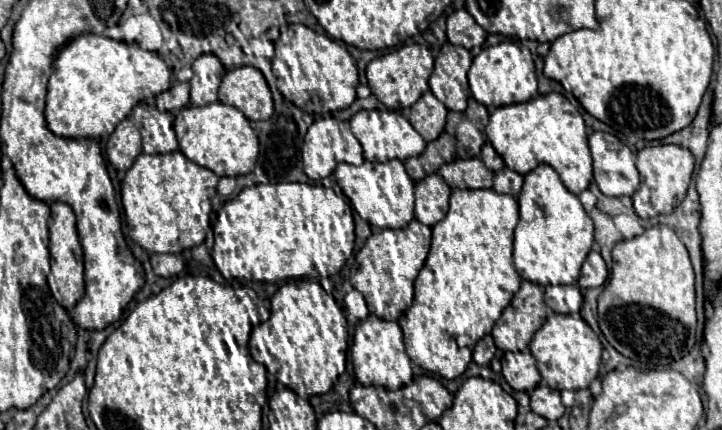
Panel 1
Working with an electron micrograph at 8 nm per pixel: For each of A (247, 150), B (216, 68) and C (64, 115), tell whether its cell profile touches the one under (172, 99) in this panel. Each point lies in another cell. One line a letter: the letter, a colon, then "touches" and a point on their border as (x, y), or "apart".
A: touches (181, 108)
B: touches (189, 92)
C: touches (162, 91)

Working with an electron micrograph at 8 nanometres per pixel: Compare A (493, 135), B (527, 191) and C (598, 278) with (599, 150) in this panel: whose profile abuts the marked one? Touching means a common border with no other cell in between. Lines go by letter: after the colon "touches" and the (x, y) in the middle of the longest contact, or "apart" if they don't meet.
A: touches (591, 155)
B: apart
C: apart

